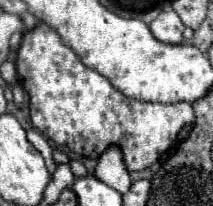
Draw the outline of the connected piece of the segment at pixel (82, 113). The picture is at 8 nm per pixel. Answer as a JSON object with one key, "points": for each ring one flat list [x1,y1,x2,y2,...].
{"points":[[38,23,32,31,24,33,16,69,30,97,32,125,44,137,88,159,98,159,114,145,122,151,128,171,140,171,156,163,174,145,182,125,194,121,190,103,162,105,124,97,106,77,86,67,46,23]]}

